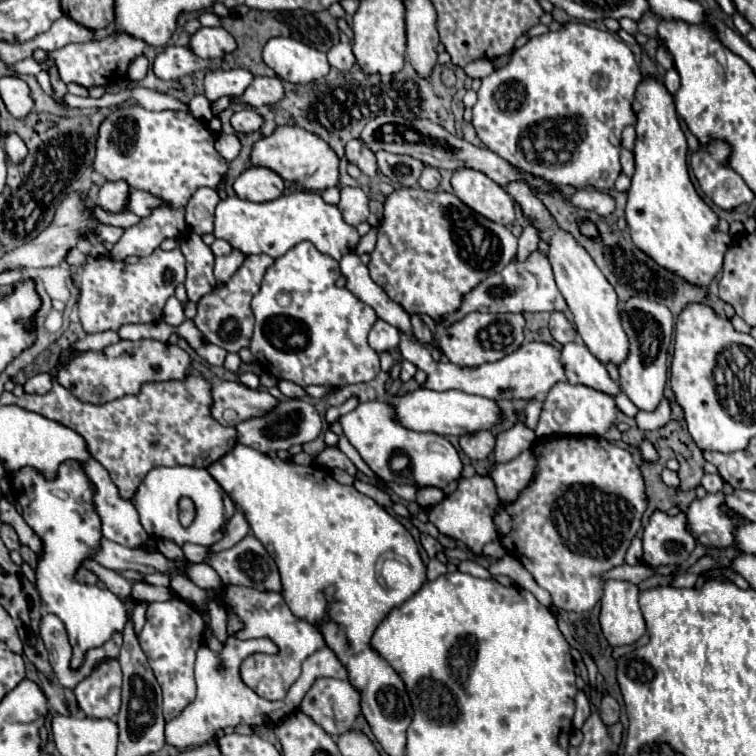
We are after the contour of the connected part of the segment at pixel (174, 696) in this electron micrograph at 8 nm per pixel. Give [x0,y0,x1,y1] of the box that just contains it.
[140,596,204,720]

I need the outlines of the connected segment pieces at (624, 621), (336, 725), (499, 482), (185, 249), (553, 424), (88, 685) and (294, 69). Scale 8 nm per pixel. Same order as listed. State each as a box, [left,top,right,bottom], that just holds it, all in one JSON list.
[[600,580,646,646],[302,678,360,736],[490,448,536,504],[180,232,216,302],[536,382,616,436],[76,660,122,718],[264,38,330,84]]

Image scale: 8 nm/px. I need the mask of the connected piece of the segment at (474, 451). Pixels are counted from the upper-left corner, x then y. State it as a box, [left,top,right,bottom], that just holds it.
[460,430,496,460]

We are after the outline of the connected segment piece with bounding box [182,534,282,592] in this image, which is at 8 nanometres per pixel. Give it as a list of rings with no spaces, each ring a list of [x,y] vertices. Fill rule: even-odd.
[[[252,534],[244,536],[234,548],[230,548],[226,552],[220,552],[220,554],[206,554],[206,550],[202,546],[190,544],[190,542],[186,542],[182,546],[182,550],[184,550],[186,560],[190,560],[192,564],[198,564],[198,562],[210,564],[220,574],[220,578],[222,578],[224,584],[238,584],[238,586],[260,590],[260,592],[280,592],[282,590],[278,568],[276,568],[272,556],[268,556],[266,548]]]

